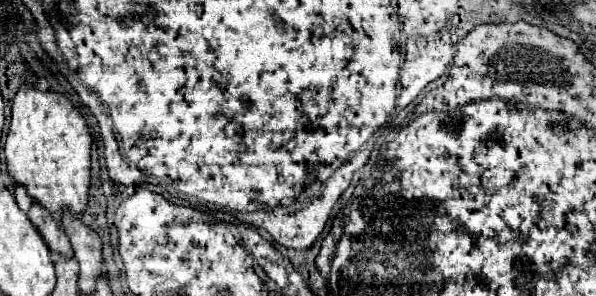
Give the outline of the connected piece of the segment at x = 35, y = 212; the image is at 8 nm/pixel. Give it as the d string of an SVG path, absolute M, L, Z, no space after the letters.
M33 202L33 208L31 208L31 212L29 212L29 220L31 220L33 226L39 230L41 238L45 240L45 244L49 246L49 250L51 250L53 254L73 256L69 238L67 238L67 234L63 232L61 222L59 222L55 216L51 216L47 210L43 210L39 204Z

